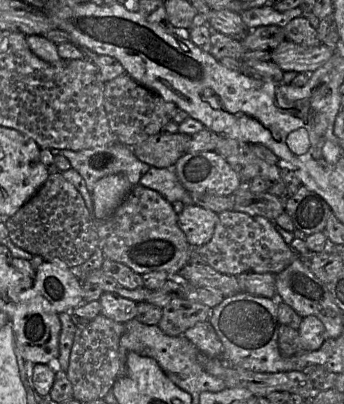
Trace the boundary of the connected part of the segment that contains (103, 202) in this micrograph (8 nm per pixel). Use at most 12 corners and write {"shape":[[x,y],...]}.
{"shape":[[124,174],[92,191],[95,219],[108,218],[132,188]]}

